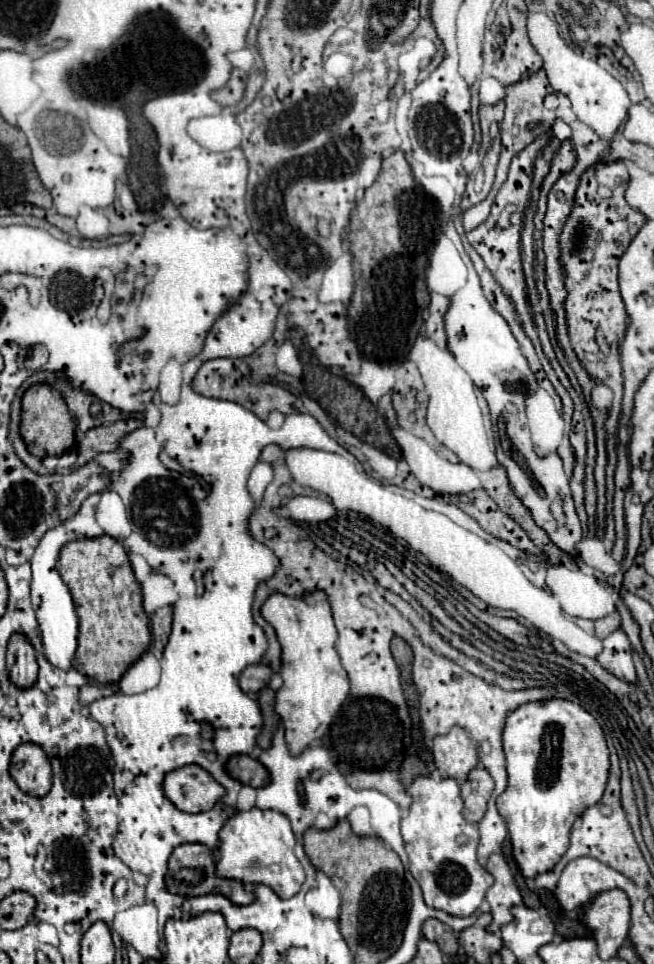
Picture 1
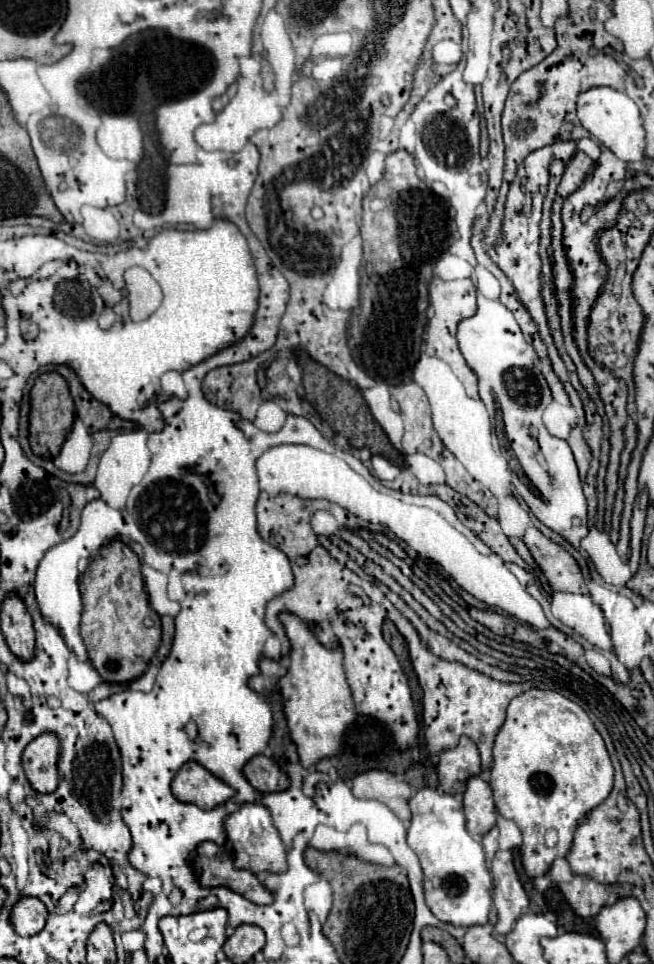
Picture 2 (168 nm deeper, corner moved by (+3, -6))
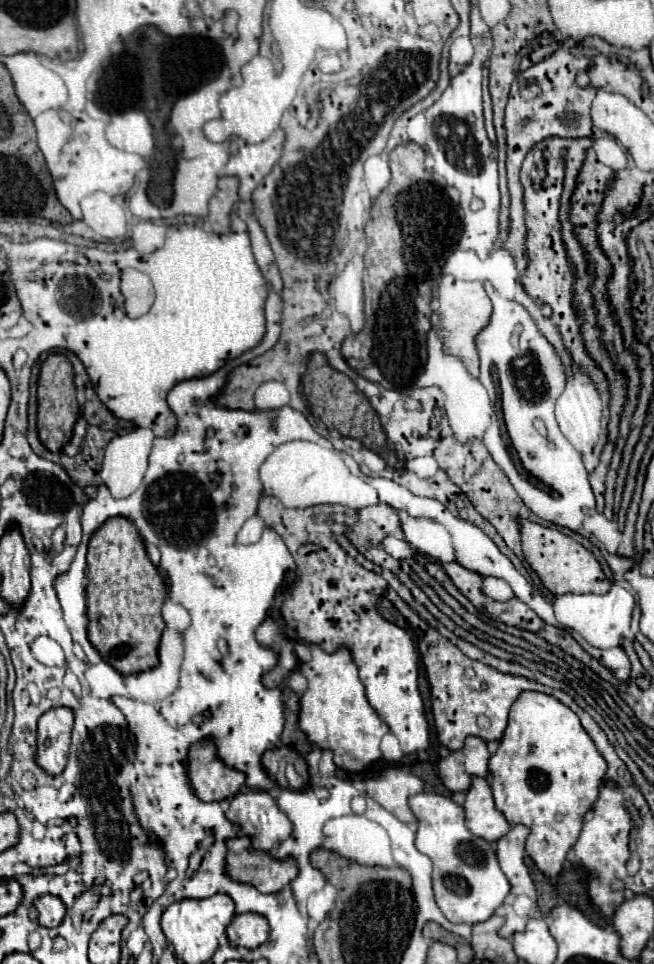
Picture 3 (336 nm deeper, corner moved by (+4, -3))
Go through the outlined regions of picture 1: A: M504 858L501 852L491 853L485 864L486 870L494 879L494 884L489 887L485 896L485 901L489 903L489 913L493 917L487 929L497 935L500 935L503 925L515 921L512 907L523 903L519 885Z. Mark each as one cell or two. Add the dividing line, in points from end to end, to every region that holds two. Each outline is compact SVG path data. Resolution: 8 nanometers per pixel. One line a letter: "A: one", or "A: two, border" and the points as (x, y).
A: one

